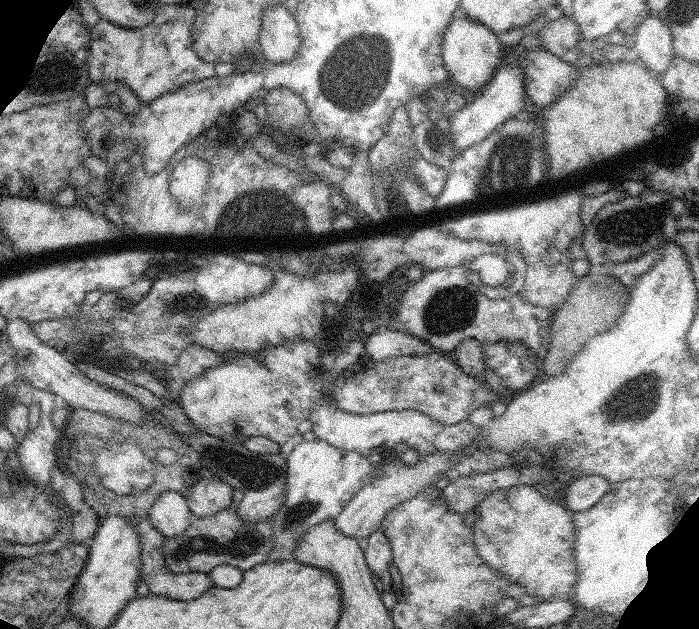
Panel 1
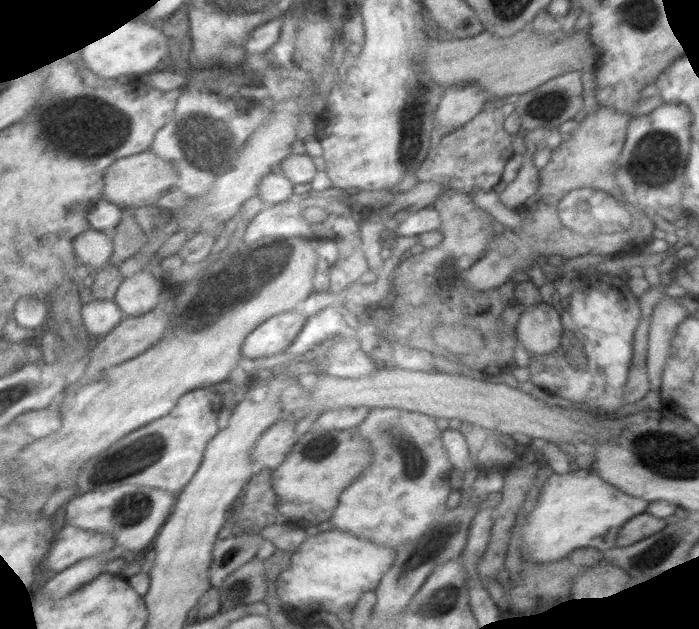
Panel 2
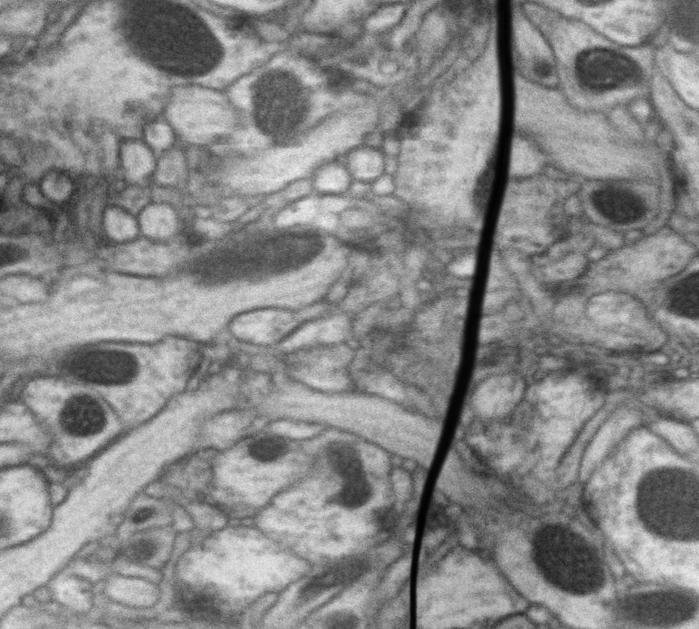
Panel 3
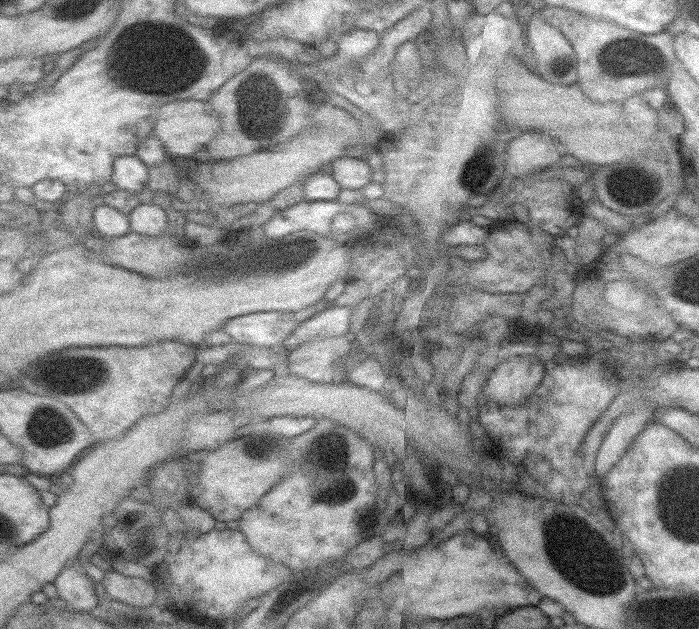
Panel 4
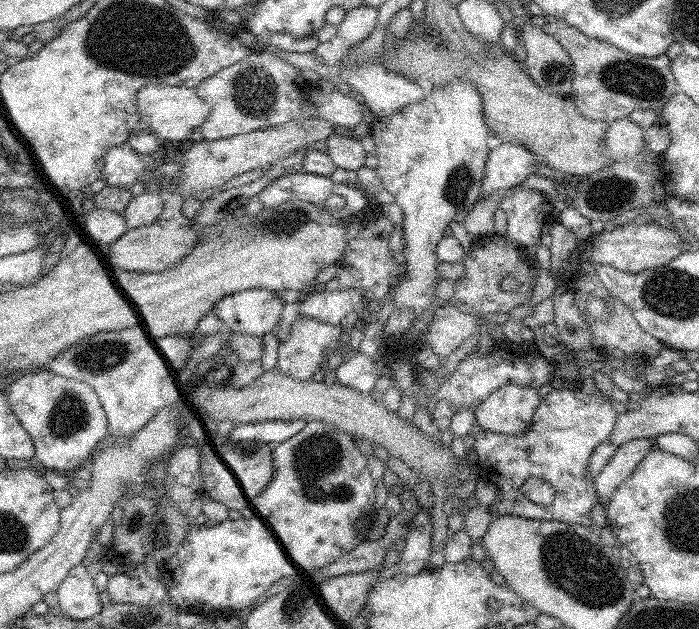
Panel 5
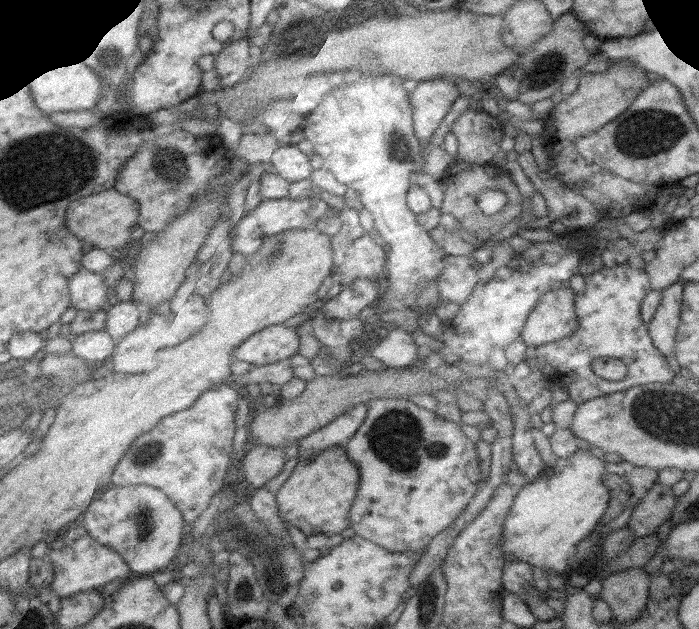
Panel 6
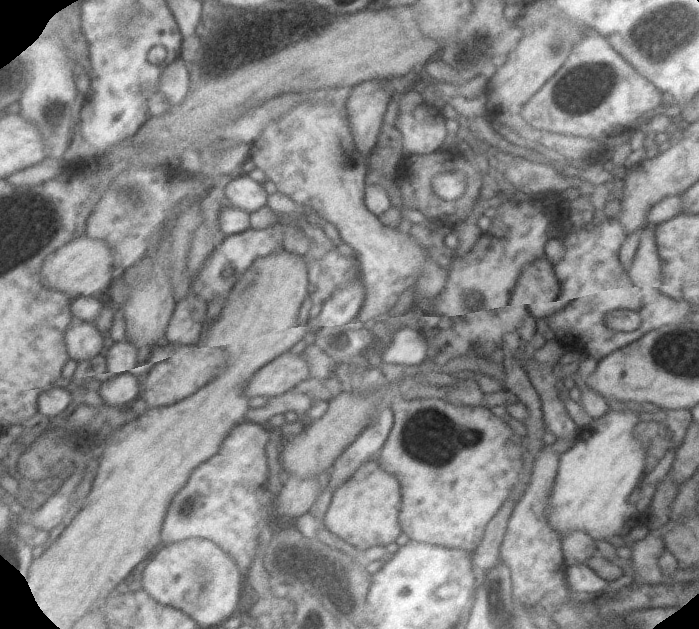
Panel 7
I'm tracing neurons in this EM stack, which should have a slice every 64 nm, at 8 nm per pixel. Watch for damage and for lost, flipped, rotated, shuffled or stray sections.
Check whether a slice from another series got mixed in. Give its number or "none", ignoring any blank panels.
1

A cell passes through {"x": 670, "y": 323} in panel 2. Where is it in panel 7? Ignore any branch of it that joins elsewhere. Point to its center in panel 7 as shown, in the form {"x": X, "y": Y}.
{"x": 645, "y": 272}

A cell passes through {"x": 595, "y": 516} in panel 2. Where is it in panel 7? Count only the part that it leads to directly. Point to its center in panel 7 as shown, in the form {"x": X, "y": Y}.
{"x": 598, "y": 473}

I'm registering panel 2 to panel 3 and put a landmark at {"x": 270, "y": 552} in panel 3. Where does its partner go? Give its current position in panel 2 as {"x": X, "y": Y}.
{"x": 353, "y": 551}

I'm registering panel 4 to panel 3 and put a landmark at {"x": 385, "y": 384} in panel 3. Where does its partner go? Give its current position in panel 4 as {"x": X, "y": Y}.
{"x": 373, "y": 376}

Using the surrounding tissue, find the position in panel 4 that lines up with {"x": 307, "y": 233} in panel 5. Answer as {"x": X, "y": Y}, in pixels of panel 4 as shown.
{"x": 312, "y": 261}

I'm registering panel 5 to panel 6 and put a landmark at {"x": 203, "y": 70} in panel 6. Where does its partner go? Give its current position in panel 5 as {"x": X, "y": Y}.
{"x": 329, "y": 21}

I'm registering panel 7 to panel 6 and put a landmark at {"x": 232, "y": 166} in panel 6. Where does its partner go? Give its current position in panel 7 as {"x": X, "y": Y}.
{"x": 197, "y": 185}

